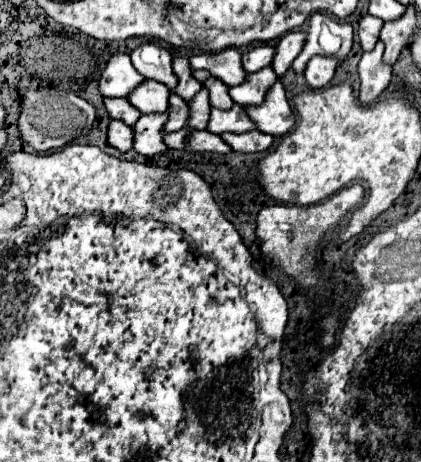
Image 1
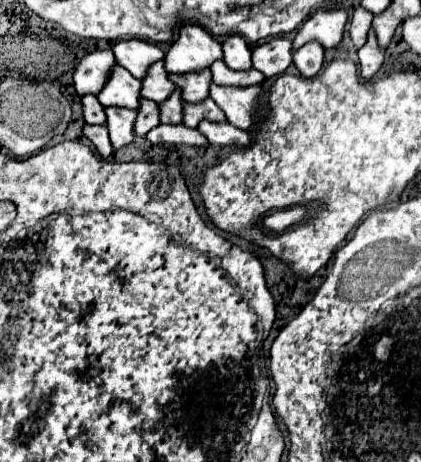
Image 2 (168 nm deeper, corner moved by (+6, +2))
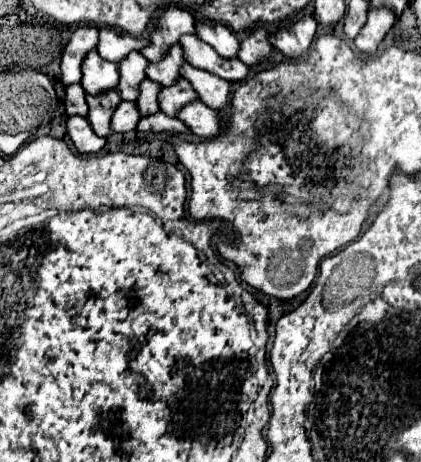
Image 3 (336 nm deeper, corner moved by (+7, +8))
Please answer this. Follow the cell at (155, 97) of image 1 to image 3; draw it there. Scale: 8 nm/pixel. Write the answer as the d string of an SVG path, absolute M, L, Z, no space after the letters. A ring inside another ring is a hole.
M97 50L89 52L89 56L85 56L85 64L83 64L83 80L81 86L85 88L87 94L101 94L101 92L109 92L115 90L119 86L119 68L113 62L103 60Z

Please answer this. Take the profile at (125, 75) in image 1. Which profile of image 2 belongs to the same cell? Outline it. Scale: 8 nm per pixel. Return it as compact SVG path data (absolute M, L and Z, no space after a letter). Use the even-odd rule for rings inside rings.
M92 50L88 52L74 70L74 88L78 96L98 94L108 80L110 68L116 64L114 54L108 50Z

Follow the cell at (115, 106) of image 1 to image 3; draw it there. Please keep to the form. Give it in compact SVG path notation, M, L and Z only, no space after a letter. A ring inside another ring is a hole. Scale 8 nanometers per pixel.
M71 84L65 88L67 92L67 98L65 98L65 108L67 108L67 114L73 116L87 116L89 114L89 106L87 106L87 100L85 100L85 90L81 88L81 84Z

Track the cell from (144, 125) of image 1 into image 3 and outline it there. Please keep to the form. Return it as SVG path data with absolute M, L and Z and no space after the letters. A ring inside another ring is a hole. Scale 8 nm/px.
M111 90L111 92L103 92L97 96L89 96L87 94L87 104L89 104L89 116L87 120L91 122L91 128L97 132L97 136L111 136L111 116L117 108L117 104L121 102L121 96Z

